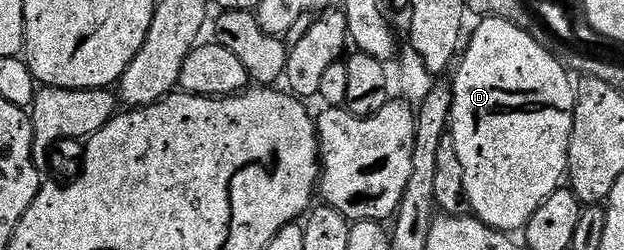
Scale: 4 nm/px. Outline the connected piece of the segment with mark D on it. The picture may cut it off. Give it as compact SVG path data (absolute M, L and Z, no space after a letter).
M487 16L477 21L478 29L470 36L470 45L465 45L464 51L461 53L460 59L457 61L456 69L458 73L452 79L452 87L454 90L454 101L452 102L452 110L450 111L450 126L448 135L454 140L456 146L456 155L459 156L460 162L460 188L466 192L466 200L470 203L469 211L473 213L477 219L481 220L488 228L494 228L498 232L514 234L518 228L525 229L526 223L532 218L532 214L536 214L536 210L540 210L540 206L547 200L554 191L563 187L564 181L568 176L568 146L572 138L572 122L574 121L574 98L576 95L575 85L570 84L571 73L568 71L565 63L558 61L553 56L550 48L540 46L540 42L536 42L528 34L524 34L524 30L517 28L512 22L501 20L500 18L492 18Z

